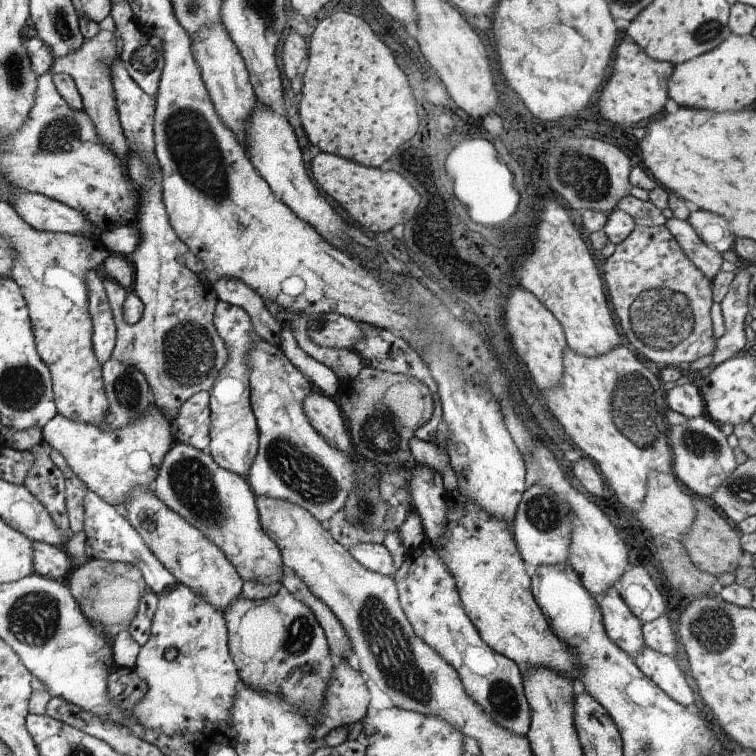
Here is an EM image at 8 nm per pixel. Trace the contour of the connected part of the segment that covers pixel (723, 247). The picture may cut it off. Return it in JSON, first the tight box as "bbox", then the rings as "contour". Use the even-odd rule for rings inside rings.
{"bbox":[687,208,736,253],"contour":[[[693,208],[687,222],[694,228],[698,237],[718,253],[732,250],[736,237],[731,232],[729,223],[710,211]]]}

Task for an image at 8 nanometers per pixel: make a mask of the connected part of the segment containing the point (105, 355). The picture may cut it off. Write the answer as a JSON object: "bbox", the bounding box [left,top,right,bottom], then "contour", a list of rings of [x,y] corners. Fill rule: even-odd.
{"bbox":[89,271,117,366],"contour":[[[95,271],[89,274],[90,288],[90,313],[93,316],[94,334],[92,334],[92,344],[94,344],[94,354],[103,366],[112,357],[112,352],[116,348],[117,327],[108,294],[104,288],[104,281],[98,278]]]}

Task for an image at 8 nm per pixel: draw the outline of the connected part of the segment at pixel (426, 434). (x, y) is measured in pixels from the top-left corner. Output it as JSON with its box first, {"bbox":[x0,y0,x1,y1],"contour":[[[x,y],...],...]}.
{"bbox":[354,323,444,442],"contour":[[[360,323],[360,327],[365,332],[365,340],[360,340],[354,344],[354,350],[360,353],[362,361],[371,368],[382,368],[382,371],[390,373],[401,373],[407,376],[414,376],[420,380],[424,385],[428,386],[429,390],[433,393],[433,418],[429,423],[424,424],[418,428],[416,438],[431,442],[435,440],[437,430],[441,422],[444,420],[444,410],[441,408],[440,390],[438,389],[437,382],[434,381],[433,373],[430,371],[428,365],[421,360],[420,354],[416,352],[414,347],[406,342],[400,334],[394,334],[385,329],[376,328],[372,324]]]}

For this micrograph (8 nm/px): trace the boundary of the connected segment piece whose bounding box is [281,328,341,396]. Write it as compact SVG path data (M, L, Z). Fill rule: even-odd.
M284 328L281 332L281 348L286 356L298 366L302 373L305 373L313 382L316 390L325 396L336 396L340 386L340 379L333 370L324 364L311 358L296 343L292 330Z

